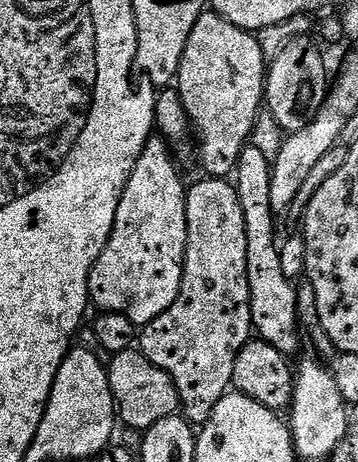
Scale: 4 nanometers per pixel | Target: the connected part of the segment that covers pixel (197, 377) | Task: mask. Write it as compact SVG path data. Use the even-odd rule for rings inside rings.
M203 178L187 189L186 226L188 245L184 251L184 277L178 298L165 312L143 325L139 351L174 382L180 395L182 415L189 424L203 426L214 414L214 406L232 388L234 362L253 335L250 284L246 276L246 223L235 187L224 178Z

